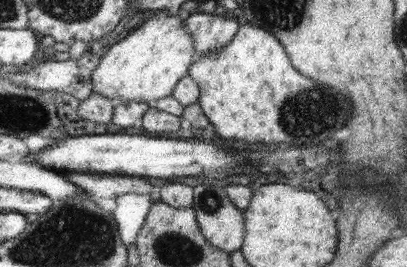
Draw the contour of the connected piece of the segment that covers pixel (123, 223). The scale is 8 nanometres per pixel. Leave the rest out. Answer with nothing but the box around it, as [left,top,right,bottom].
[114,193,154,249]

